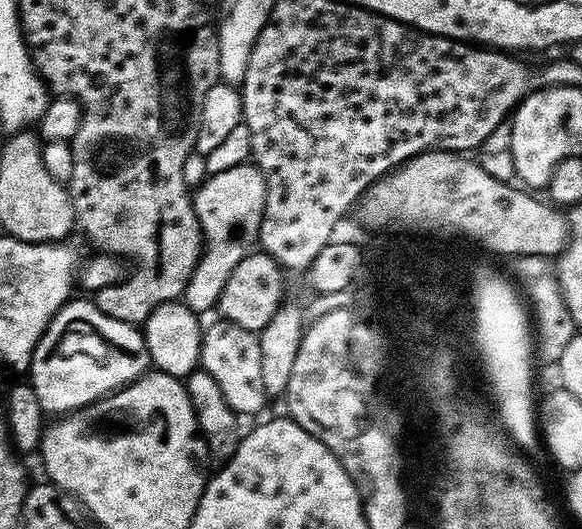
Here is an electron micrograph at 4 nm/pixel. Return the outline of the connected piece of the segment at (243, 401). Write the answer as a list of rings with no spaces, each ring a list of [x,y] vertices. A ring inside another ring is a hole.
[[[218,319],[215,322],[215,325],[207,324],[202,334],[201,368],[206,369],[212,379],[216,379],[220,391],[224,391],[224,399],[228,399],[235,413],[258,413],[268,400],[263,369],[260,367],[258,333],[236,327],[236,323],[231,321]]]

